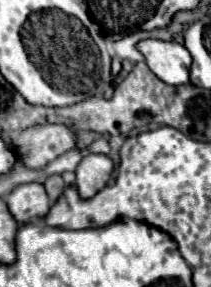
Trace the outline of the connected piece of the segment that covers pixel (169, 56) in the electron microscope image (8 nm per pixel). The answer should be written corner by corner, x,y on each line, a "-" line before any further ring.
145,39
139,45
149,69
169,85
191,85
191,53
181,43
165,43
157,39

